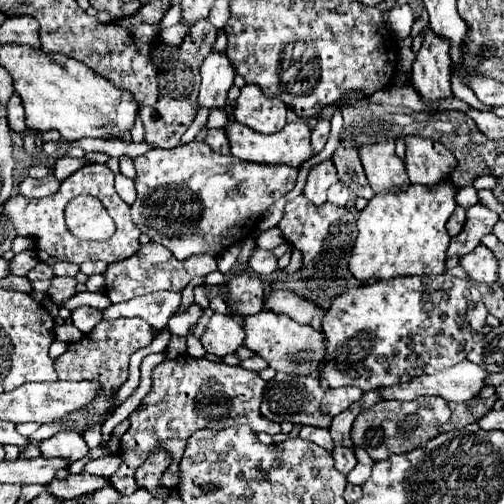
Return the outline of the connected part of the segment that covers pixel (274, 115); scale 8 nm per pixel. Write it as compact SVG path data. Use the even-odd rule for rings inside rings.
M245 85L233 107L233 117L259 133L277 133L287 121L287 105L279 97L267 97L257 85Z

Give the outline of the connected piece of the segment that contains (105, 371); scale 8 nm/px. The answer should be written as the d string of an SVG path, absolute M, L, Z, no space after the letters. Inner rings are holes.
M117 319L113 323L99 323L91 333L83 335L81 341L67 345L67 351L55 359L55 371L57 371L59 379L63 379L63 381L91 379L91 381L101 383L101 395L95 399L95 403L91 403L83 411L79 411L75 417L65 419L65 421L69 421L69 429L83 433L87 427L91 427L95 423L103 423L111 415L111 411L113 411L111 399L113 399L115 391L129 377L129 357L137 349L147 347L151 343L151 337L153 337L153 331L147 321L143 321L143 319Z

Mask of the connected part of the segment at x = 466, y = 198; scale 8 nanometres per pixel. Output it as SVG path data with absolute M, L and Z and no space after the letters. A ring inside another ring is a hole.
M465 187L465 189L459 189L457 191L457 205L461 205L463 209L469 209L477 201L479 201L477 199L477 191L473 187Z

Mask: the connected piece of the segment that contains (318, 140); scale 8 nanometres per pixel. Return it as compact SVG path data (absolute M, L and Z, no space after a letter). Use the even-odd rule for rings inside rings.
M317 121L315 129L311 131L311 145L313 145L313 155L321 153L329 137L329 121Z

